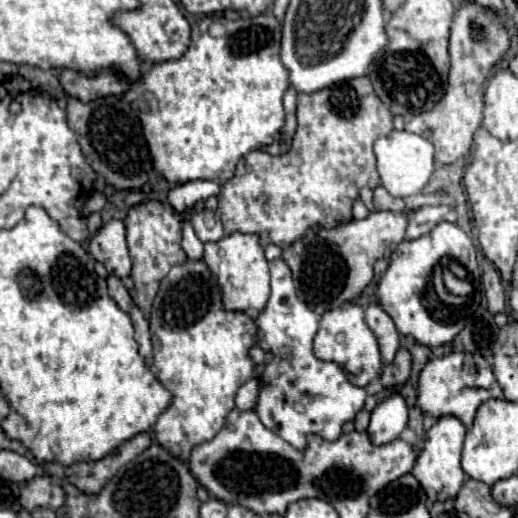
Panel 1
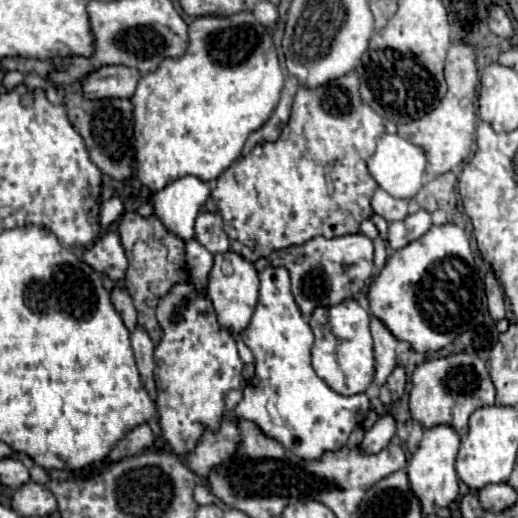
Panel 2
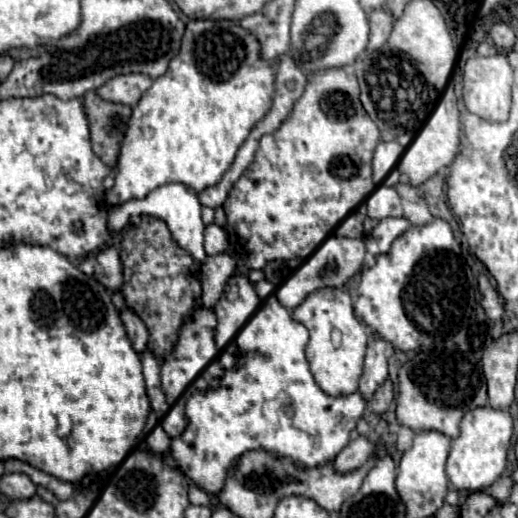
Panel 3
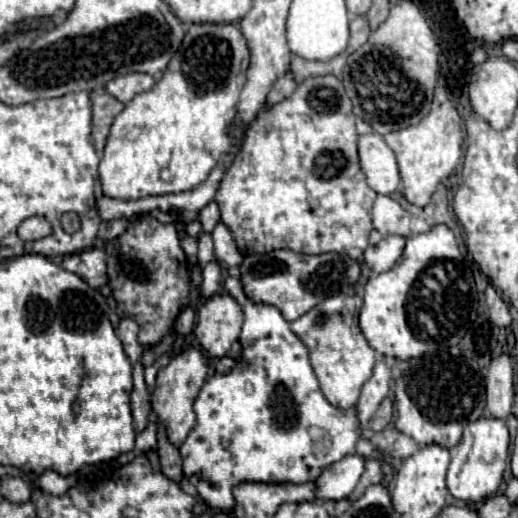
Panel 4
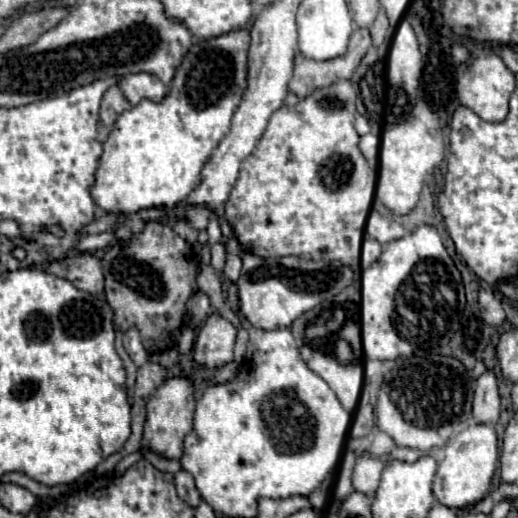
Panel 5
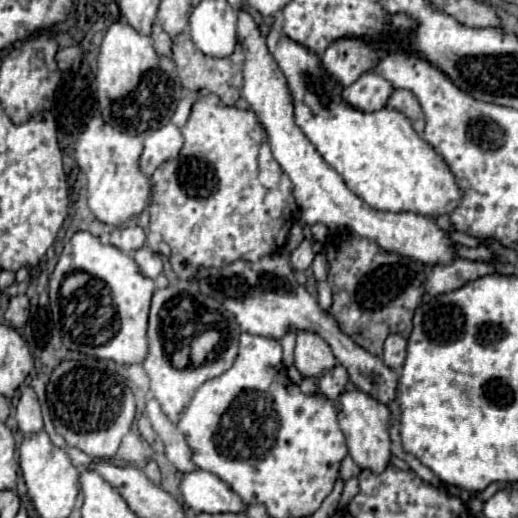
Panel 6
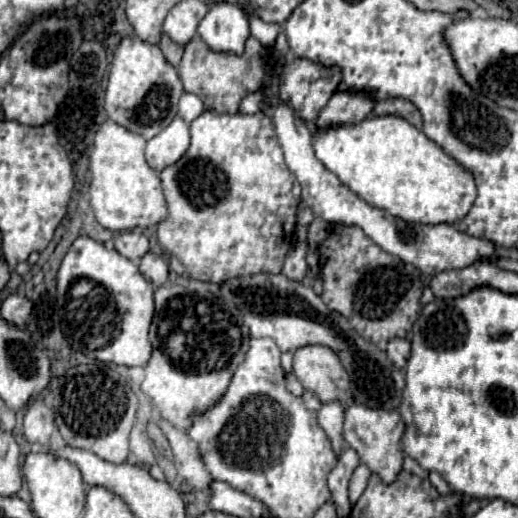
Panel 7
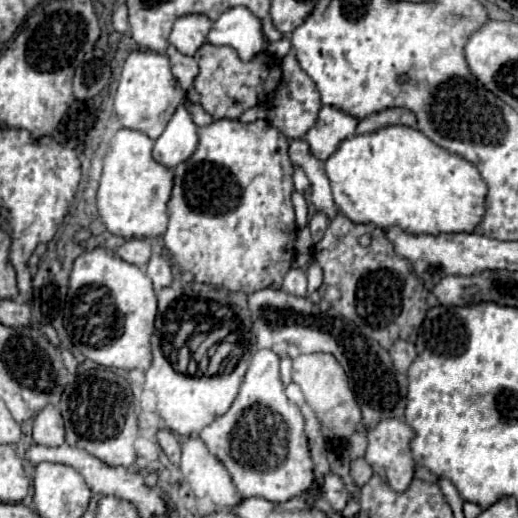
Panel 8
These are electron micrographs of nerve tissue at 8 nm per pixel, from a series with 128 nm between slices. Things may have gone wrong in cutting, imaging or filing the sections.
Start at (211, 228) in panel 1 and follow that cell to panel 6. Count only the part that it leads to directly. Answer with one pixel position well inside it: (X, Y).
(300, 259)

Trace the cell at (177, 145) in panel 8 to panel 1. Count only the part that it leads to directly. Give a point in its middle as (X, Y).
(406, 161)

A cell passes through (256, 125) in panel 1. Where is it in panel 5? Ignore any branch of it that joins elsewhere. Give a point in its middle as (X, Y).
(153, 159)

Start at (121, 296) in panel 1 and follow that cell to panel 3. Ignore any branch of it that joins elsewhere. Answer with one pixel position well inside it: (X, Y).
(138, 333)

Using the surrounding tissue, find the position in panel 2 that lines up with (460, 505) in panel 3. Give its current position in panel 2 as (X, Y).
(464, 508)

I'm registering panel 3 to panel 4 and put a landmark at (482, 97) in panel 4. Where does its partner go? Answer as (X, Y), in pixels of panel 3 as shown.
(473, 91)

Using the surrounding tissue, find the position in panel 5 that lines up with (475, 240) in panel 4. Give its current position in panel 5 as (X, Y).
(465, 238)

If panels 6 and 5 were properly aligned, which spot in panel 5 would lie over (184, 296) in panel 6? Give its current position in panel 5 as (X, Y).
(341, 298)

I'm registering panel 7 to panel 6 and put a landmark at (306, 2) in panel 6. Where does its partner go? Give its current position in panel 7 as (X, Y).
(306, 2)

